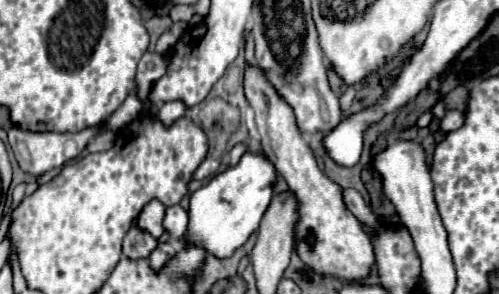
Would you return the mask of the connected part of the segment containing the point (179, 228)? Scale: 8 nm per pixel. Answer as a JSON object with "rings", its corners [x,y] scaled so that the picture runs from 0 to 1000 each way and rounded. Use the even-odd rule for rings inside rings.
{"rings":[[[361,697],[337,704],[333,738],[329,738],[329,779],[349,813],[365,813],[373,799],[373,786],[377,786],[377,724]]]}

